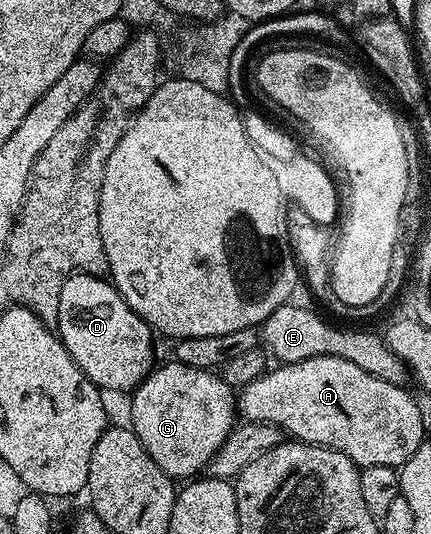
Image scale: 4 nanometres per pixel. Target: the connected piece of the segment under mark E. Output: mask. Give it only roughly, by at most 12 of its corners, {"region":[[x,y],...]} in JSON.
{"region":[[304,306],[262,323],[277,363],[338,356],[407,387],[407,364],[368,330],[339,330]]}

